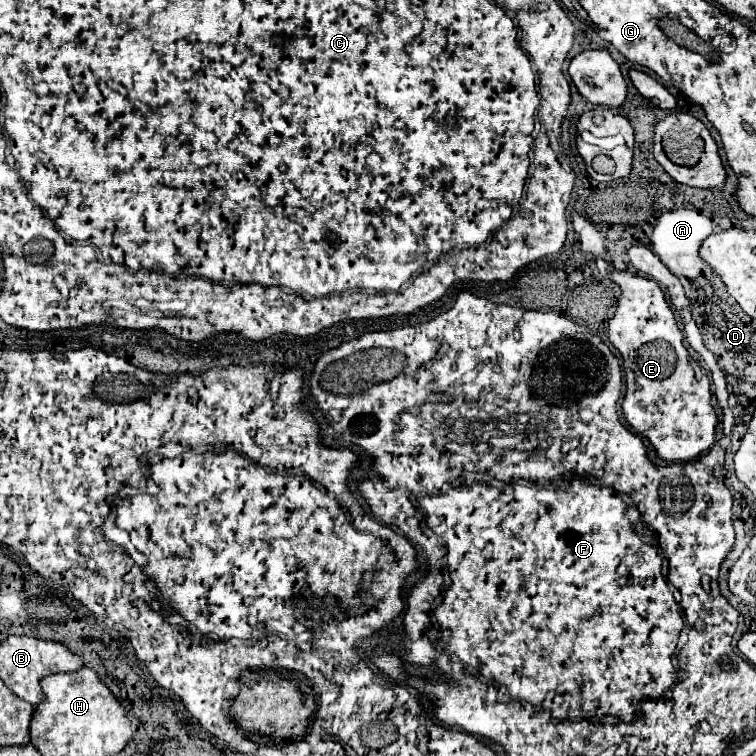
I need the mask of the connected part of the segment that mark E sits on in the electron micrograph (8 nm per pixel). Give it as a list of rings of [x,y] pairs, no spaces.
[[[574,212],[572,226],[578,234],[580,250],[602,262],[608,280],[620,286],[620,298],[614,316],[608,320],[608,340],[622,356],[626,394],[622,412],[636,434],[642,434],[666,462],[688,462],[712,448],[716,436],[716,412],[712,408],[711,381],[698,368],[684,346],[682,332],[654,280],[616,270],[610,254],[604,250],[606,230],[598,228],[586,216]]]

